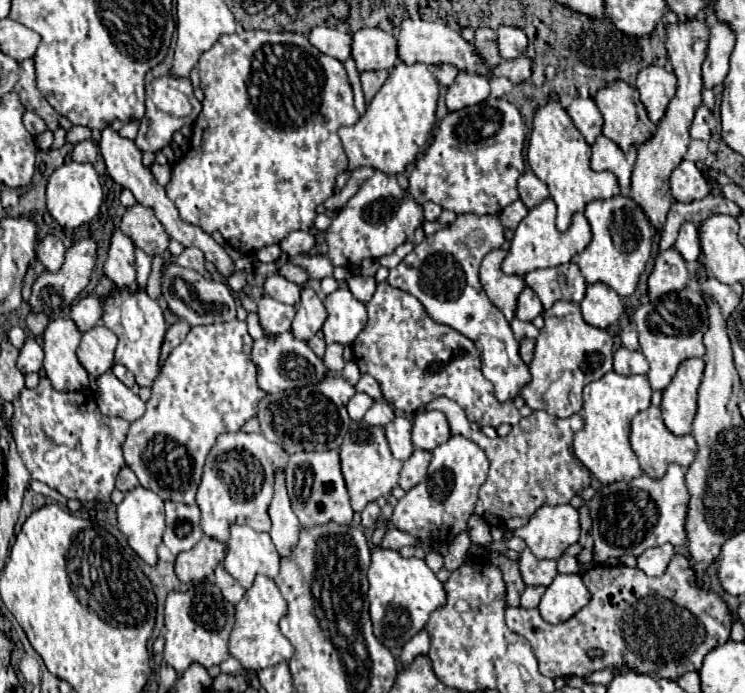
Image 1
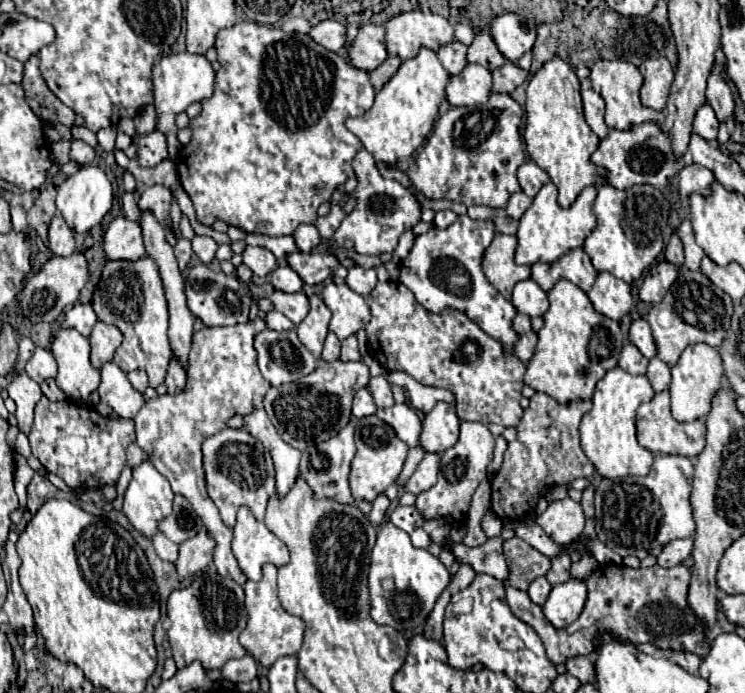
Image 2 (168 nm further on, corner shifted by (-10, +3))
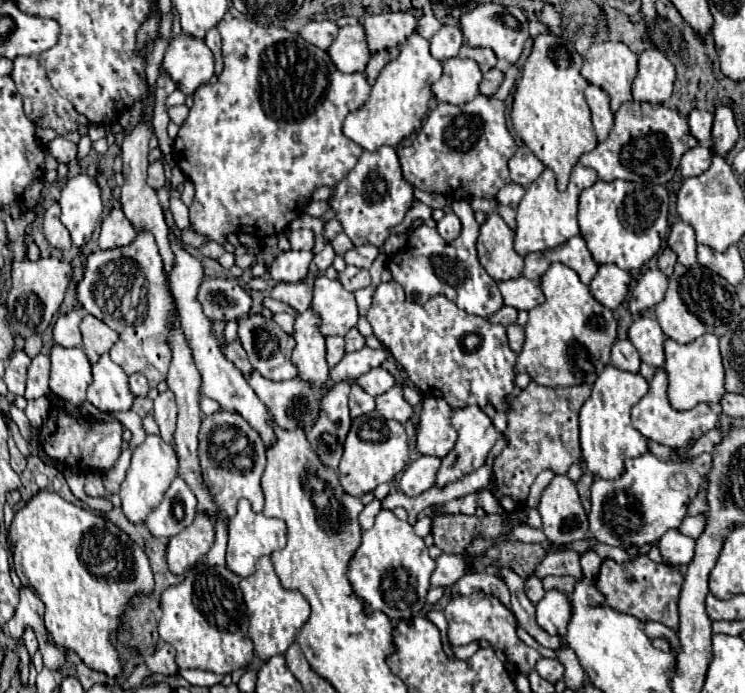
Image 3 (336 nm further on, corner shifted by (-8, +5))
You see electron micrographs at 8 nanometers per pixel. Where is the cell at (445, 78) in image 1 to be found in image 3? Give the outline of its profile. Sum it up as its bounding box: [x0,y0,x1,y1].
[431,25,463,61]

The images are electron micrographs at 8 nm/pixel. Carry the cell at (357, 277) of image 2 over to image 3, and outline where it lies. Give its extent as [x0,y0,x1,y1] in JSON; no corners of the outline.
[339,265,371,291]

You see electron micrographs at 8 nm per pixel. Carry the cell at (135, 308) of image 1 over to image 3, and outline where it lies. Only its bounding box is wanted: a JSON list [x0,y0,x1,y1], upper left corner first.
[77,229,175,387]

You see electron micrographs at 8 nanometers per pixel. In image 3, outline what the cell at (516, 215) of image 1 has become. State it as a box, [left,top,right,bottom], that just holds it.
[497,183,525,209]

